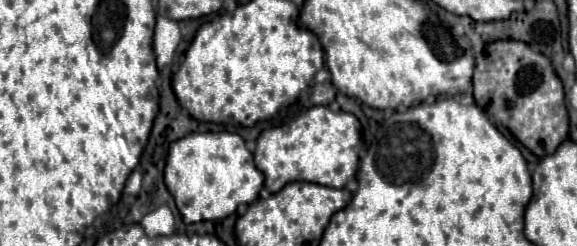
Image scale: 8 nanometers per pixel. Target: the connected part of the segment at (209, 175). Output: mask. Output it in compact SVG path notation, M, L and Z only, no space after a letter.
M190 132L168 146L164 184L174 196L186 224L218 220L236 212L238 204L256 202L264 176L252 162L244 140L232 132Z

